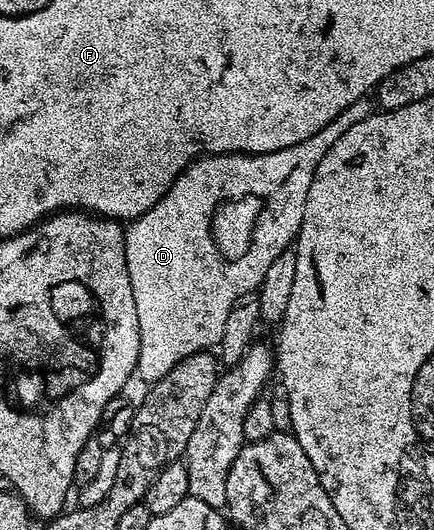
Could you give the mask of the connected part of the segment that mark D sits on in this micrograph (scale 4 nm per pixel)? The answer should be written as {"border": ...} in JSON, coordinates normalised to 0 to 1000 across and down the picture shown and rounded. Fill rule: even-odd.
{"border":[[[850,183],[820,189],[820,196],[811,196],[783,219],[774,219],[774,226],[747,234],[747,242],[737,242],[728,257],[710,257],[710,264],[691,264],[691,272],[673,272],[673,279],[645,279],[645,287],[618,287],[615,291],[468,289],[463,298],[449,298],[438,311],[415,323],[401,345],[387,355],[387,362],[378,362],[378,370],[348,396],[306,413],[288,428],[295,528],[304,528],[304,558],[313,566],[313,604],[323,604],[323,672],[313,700],[320,715],[327,711],[336,725],[364,721],[378,709],[387,709],[387,702],[396,702],[396,694],[415,679],[445,668],[491,662],[509,647],[516,634],[516,611],[525,606],[525,589],[535,589],[535,574],[544,574],[553,558],[588,553],[594,538],[608,528],[608,513],[618,513],[618,504],[627,500],[627,491],[636,491],[645,475],[671,470],[673,458],[684,451],[687,432],[700,415],[700,385],[710,377],[710,355],[719,355],[719,332],[728,332],[728,317],[737,302],[747,302],[756,279],[765,279],[765,272],[774,272],[774,264],[783,264],[783,257],[793,257],[793,249],[802,249],[811,234],[839,226],[848,217],[864,213],[864,208],[864,194]]]}

